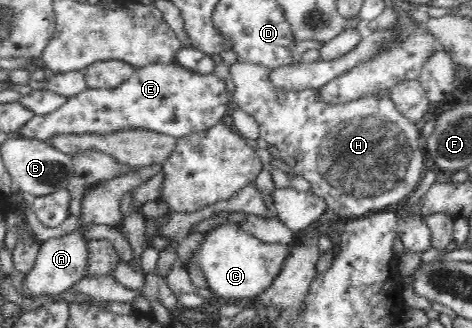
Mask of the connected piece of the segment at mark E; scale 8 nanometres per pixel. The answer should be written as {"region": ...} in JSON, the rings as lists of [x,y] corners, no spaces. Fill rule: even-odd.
{"region":[[[175,62],[169,64],[147,64],[143,68],[136,69],[133,76],[127,78],[121,86],[115,89],[88,89],[78,96],[68,98],[68,102],[57,110],[44,116],[35,115],[29,123],[21,128],[19,134],[23,138],[41,140],[47,142],[53,136],[72,134],[99,134],[105,136],[111,132],[121,132],[121,130],[149,130],[159,132],[175,139],[197,132],[203,132],[214,125],[223,122],[227,113],[227,106],[232,101],[232,94],[227,91],[227,86],[217,76],[211,74],[201,74],[183,68]]]}

